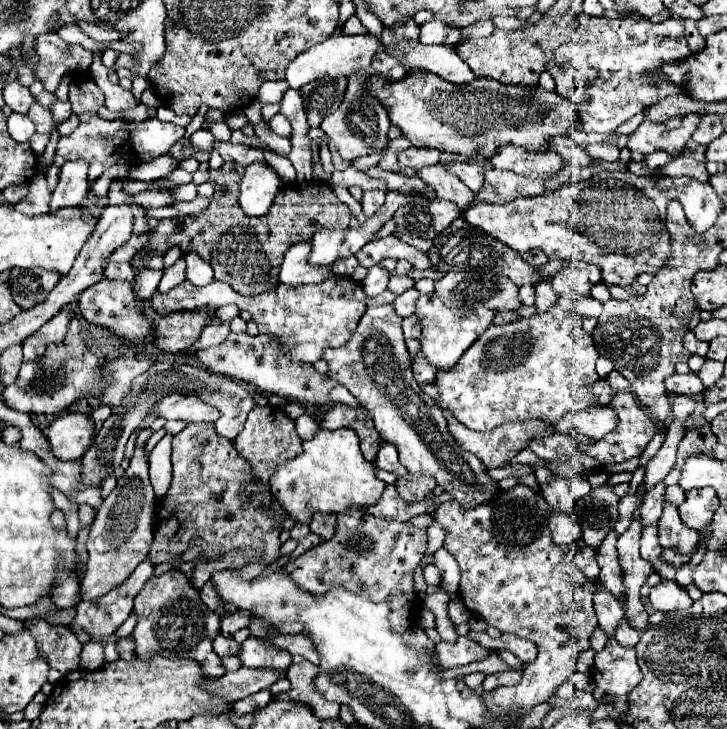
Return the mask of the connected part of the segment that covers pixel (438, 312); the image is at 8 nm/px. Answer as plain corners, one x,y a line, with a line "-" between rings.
421,295
417,301
417,313
423,325
423,353
437,369
449,369
453,367
459,357
475,343
475,339
491,325
497,311
487,307
457,307
449,309
445,303
435,295

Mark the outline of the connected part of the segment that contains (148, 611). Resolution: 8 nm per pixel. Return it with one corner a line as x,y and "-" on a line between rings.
173,569
165,575
151,577
135,595
135,613
135,653
141,659
149,659
153,653
159,653
163,657
189,657
201,663
203,675
221,677
227,673
221,665
219,655
211,647
213,639
219,635
219,615
207,609
207,605
199,597
199,591
193,589
193,585
181,571

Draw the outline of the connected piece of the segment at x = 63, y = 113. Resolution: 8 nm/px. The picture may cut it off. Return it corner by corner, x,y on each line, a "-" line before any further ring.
55,101
55,105
51,107
51,115
53,115
53,119
55,119
57,125
63,123
63,121
67,121
67,119
73,115
73,111
71,111
71,103
69,103
69,101
67,101
67,103

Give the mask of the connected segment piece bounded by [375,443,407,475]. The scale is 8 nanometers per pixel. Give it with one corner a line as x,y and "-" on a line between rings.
385,443
375,459
375,465
383,471
389,471
389,473
395,473
395,475
407,475
407,469
399,463
397,459
397,449
393,447
393,443

